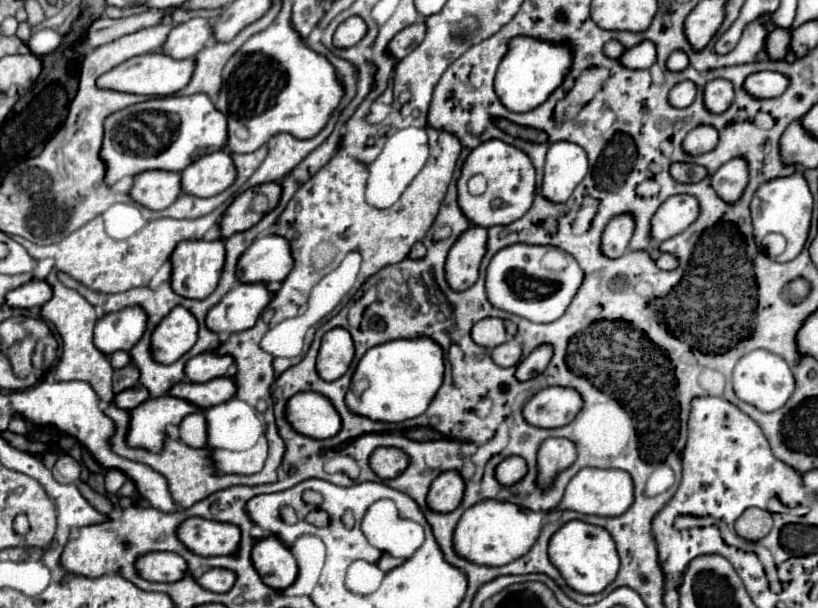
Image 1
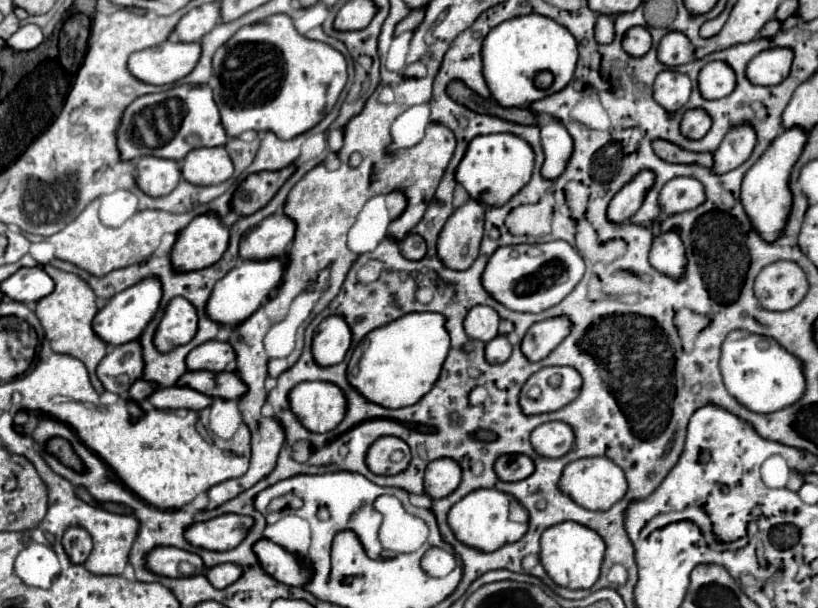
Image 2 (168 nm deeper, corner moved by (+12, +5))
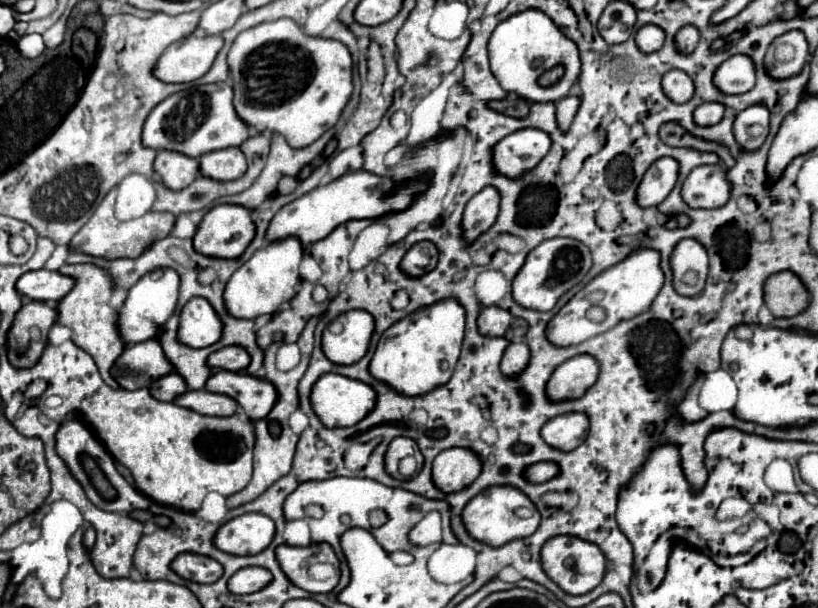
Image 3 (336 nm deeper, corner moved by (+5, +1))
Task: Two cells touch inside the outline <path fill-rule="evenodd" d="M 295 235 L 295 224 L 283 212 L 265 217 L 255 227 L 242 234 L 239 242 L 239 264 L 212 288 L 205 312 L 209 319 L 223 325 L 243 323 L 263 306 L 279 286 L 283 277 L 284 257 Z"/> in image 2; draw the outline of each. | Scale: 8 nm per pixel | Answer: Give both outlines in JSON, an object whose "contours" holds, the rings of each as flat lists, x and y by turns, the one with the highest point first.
{"contours":[[[283,212,265,217,242,234,239,260,284,259,295,235,295,224]],[[282,259,241,260,212,288,212,294,205,307,206,315,215,323,219,323,220,326,237,326,237,324,243,323,272,296,275,288,281,283,283,268,284,261]]]}

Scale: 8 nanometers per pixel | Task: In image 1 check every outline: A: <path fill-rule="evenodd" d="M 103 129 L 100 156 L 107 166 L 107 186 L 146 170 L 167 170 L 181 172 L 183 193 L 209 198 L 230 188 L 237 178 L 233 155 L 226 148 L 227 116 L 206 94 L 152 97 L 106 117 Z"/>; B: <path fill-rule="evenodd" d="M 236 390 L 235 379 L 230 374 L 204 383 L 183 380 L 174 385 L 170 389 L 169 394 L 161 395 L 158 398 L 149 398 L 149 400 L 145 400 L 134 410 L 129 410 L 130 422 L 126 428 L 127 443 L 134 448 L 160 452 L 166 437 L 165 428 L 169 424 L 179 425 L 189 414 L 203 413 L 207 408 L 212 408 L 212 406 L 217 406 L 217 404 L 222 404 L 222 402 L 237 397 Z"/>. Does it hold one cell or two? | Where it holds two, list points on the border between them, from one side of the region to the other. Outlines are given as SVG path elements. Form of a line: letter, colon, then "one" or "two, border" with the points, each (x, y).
A: two, border (225, 148), (202, 155), (190, 163), (182, 172)
B: two, border (168, 394), (187, 399), (204, 409)

